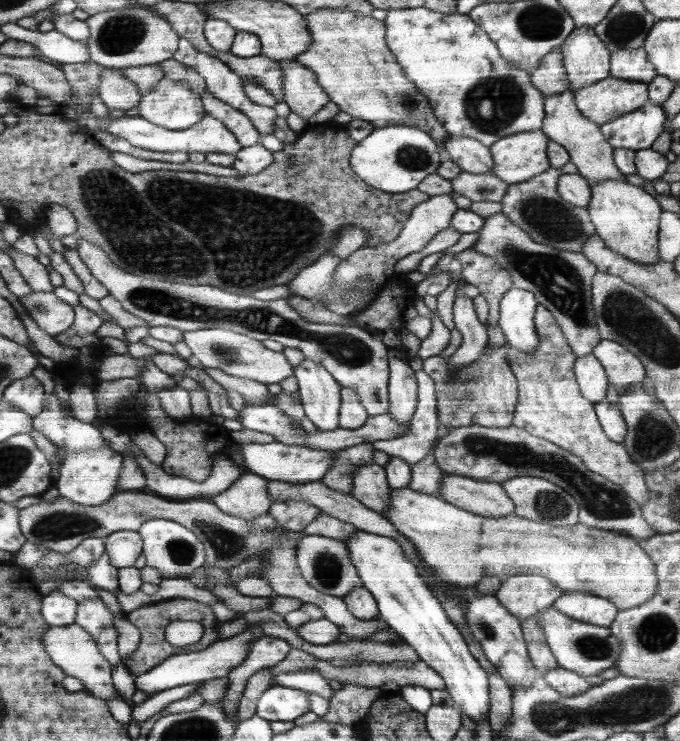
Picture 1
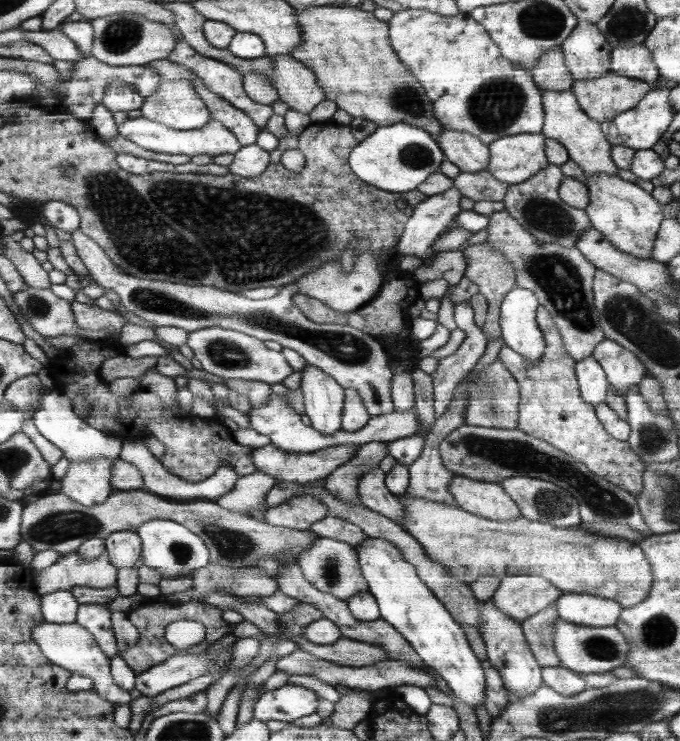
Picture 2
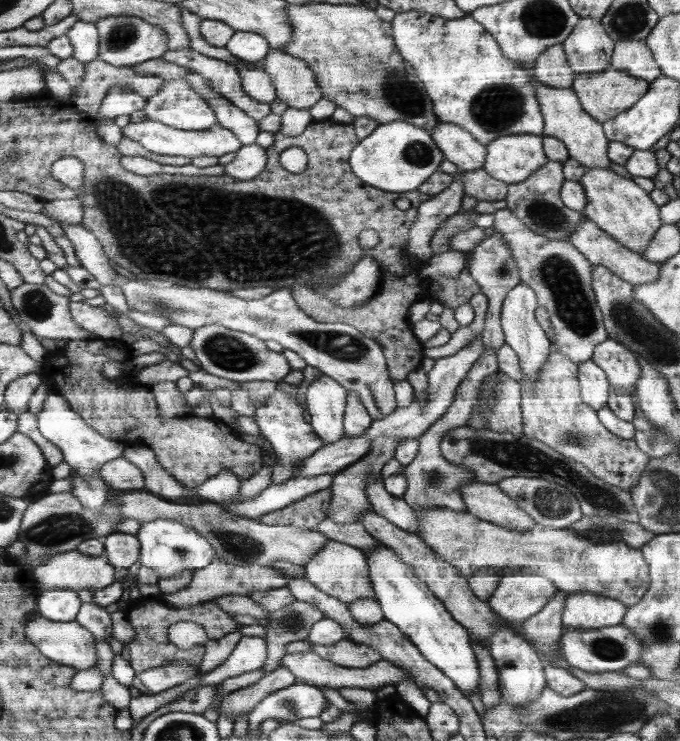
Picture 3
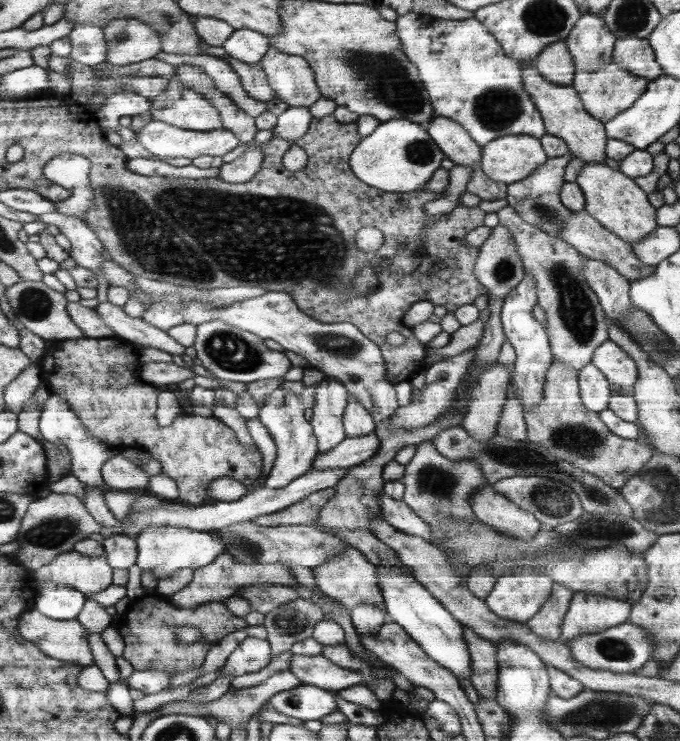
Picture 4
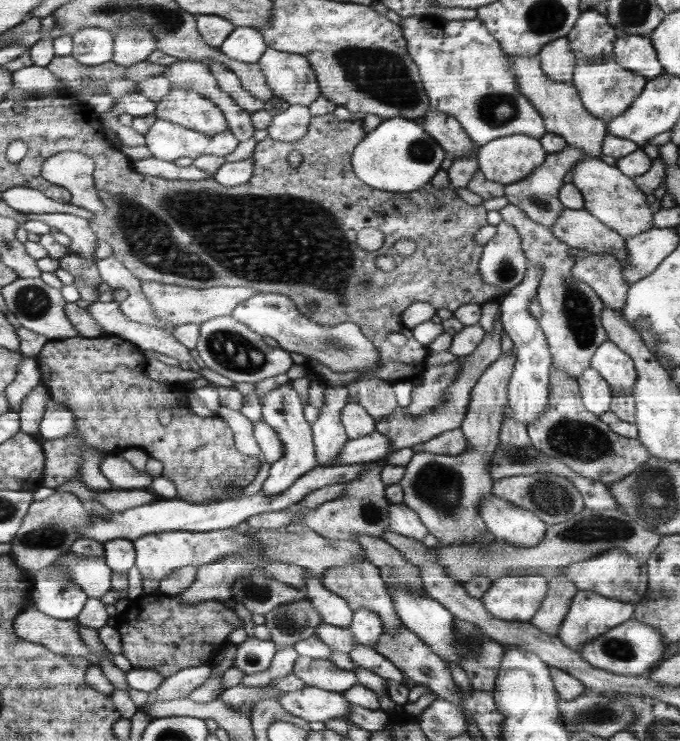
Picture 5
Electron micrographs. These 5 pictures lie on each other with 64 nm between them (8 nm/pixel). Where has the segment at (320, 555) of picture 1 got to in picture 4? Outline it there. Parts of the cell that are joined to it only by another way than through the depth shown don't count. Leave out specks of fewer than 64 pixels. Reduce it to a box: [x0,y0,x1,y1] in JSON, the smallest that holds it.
[312,546,386,611]

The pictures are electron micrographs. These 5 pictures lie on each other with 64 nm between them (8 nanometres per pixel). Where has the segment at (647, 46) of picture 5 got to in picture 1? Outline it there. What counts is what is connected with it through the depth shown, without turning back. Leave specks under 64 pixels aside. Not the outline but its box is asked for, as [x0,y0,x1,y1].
[611,47,658,83]

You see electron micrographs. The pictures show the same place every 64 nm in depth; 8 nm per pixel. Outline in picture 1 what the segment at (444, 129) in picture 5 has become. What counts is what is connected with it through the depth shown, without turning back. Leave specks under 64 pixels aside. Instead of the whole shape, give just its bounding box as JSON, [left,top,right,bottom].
[444,134,495,173]

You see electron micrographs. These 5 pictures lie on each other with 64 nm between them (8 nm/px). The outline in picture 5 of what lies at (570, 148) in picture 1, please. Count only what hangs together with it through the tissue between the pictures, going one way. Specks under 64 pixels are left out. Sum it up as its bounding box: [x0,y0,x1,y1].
[508,55,607,157]

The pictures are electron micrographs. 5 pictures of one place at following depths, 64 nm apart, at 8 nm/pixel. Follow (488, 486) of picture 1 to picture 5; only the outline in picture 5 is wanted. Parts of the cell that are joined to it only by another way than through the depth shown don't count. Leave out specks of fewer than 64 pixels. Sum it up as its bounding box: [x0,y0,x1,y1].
[479,494,547,547]

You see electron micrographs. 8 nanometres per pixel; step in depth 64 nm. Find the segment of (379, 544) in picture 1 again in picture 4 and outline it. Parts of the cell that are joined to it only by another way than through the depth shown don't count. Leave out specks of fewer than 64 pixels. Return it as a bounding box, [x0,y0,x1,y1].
[376,564,472,680]

